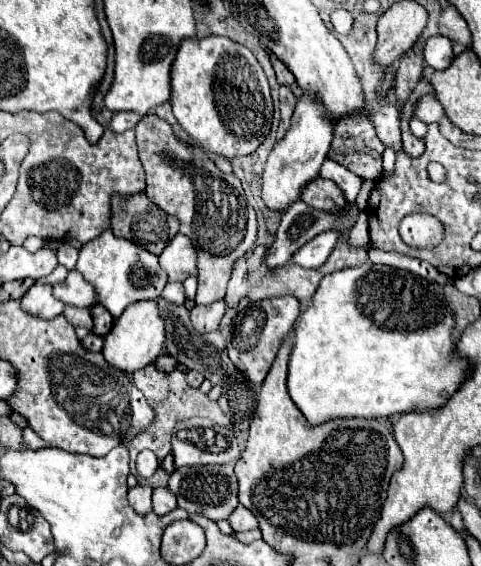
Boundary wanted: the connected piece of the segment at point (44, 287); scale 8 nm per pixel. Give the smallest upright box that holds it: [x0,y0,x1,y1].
[21,283,65,319]

